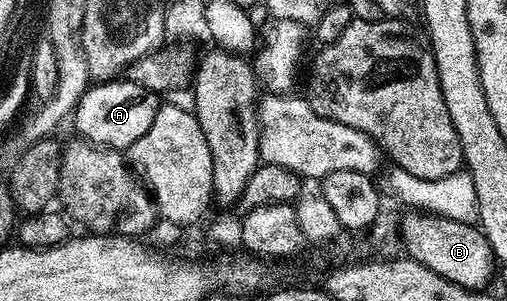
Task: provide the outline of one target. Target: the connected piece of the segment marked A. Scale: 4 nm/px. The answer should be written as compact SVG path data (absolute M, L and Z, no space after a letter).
M104 80L99 84L89 85L74 107L76 130L84 137L81 139L87 140L96 148L127 151L128 146L134 144L134 140L138 140L138 136L142 136L142 132L146 132L146 128L150 128L150 124L154 122L158 105L158 99L156 98L157 95L153 91L127 80Z

